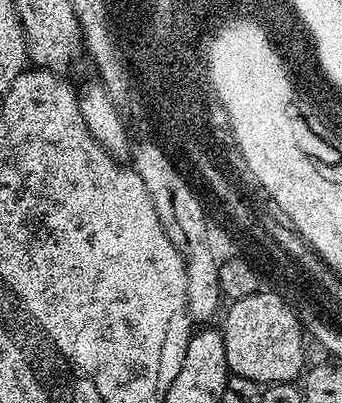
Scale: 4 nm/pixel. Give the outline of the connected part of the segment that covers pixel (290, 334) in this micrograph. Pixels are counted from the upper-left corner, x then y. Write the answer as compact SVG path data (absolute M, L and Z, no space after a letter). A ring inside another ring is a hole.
M260 289L249 297L234 300L228 306L231 308L227 316L226 311L222 316L221 324L228 372L237 377L249 377L249 381L260 385L293 383L305 371L305 334L298 325L296 309L282 294L271 291Z

